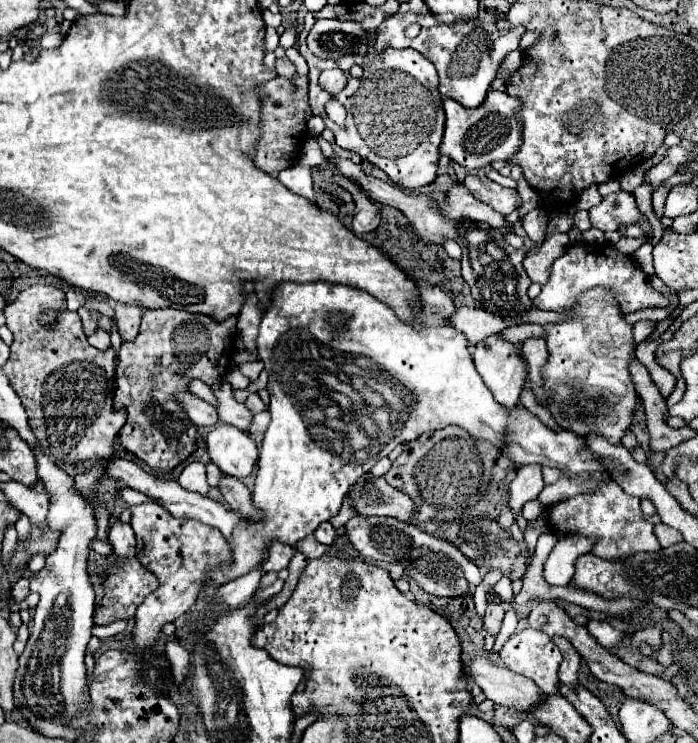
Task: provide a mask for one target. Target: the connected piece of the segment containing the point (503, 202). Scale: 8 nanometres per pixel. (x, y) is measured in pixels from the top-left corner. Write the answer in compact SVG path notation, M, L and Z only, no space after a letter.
M467 175L463 183L473 191L473 195L477 195L477 199L481 199L481 203L491 205L504 217L521 205L521 197L515 189L505 189L485 175Z

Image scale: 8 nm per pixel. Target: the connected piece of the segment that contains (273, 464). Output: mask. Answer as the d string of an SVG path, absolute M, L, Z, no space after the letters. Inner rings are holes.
M323 281L303 285L281 283L273 291L271 305L261 319L257 339L259 359L265 363L265 369L269 373L267 389L271 395L271 423L261 443L259 471L253 489L253 507L261 511L261 519L243 517L245 527L237 527L237 531L233 533L233 543L229 543L231 563L223 563L221 567L217 567L217 571L213 571L205 585L221 587L241 575L247 575L249 571L253 571L251 567L261 567L261 555L265 555L265 543L269 543L269 539L295 545L303 537L311 535L323 521L339 513L347 489L361 475L371 471L371 467L379 459L387 457L397 445L409 443L427 431L437 431L447 425L459 425L475 439L493 443L501 451L501 455L509 457L517 465L539 463L543 467L555 467L559 471L575 475L572 478L562 476L554 484L543 488L538 500L545 507L565 501L577 493L595 493L601 483L613 481L615 471L625 473L625 469L617 461L593 455L583 437L569 431L549 429L523 405L509 407L509 411L505 411L505 407L499 407L481 375L477 375L469 347L471 343L455 327L423 325L421 329L413 329L399 321L393 315L391 307L365 291ZM337 313L349 315L349 323L339 331L333 331L327 319L329 315ZM345 409L355 411L349 423L343 419Z

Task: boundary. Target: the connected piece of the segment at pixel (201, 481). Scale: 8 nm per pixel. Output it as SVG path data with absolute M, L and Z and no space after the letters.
M203 463L187 465L179 477L179 485L185 487L187 491L197 491L201 495L207 495L209 483L205 479L205 465Z

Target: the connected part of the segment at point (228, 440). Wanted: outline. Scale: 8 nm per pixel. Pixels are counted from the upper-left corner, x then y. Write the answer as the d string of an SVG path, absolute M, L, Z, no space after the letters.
M217 423L207 437L207 453L225 475L241 479L251 475L257 465L259 449L247 433L231 425Z

